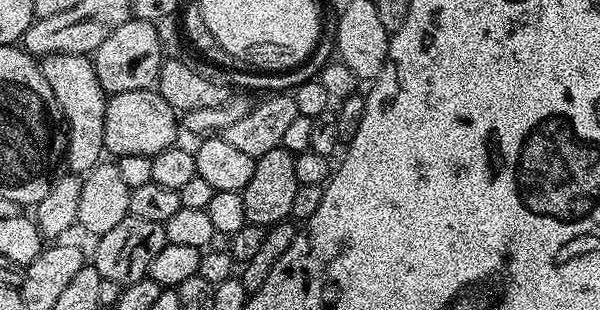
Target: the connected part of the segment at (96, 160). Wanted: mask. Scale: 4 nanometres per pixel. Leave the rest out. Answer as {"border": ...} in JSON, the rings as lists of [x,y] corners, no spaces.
{"border":[[[52,53],[40,61],[42,75],[46,75],[46,83],[50,83],[50,91],[54,91],[54,99],[64,113],[64,123],[68,134],[66,165],[77,175],[89,173],[99,165],[105,156],[104,116],[108,97],[102,83],[98,83],[96,68],[91,60],[82,53]]]}

